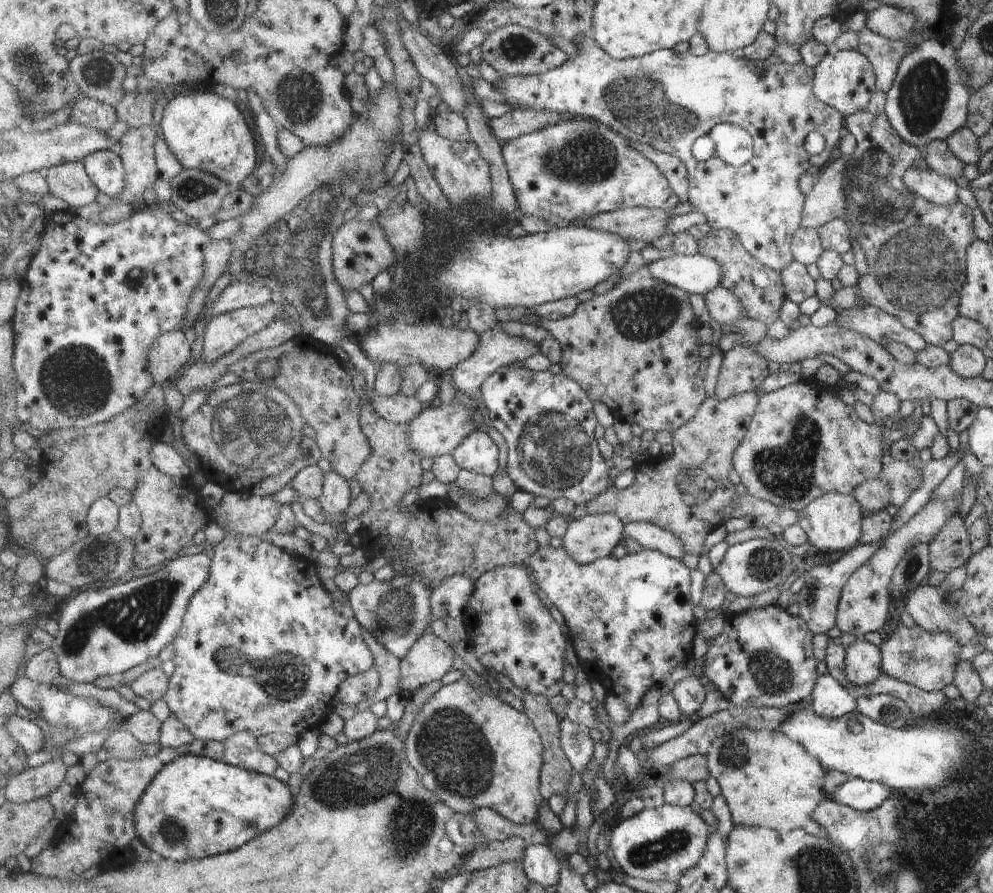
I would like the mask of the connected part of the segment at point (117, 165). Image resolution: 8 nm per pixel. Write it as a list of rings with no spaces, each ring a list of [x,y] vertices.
[[[99,151],[83,160],[84,167],[97,188],[112,199],[124,194],[127,184],[124,164],[118,151]]]

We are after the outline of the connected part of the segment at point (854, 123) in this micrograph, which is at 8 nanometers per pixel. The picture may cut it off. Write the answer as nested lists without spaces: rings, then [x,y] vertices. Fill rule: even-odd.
[[[863,110],[844,116],[842,124],[856,140],[856,147],[847,158],[850,167],[842,184],[844,195],[847,196],[848,213],[858,220],[858,224],[879,224],[883,218],[899,220],[910,209],[915,195],[905,188],[902,176],[906,168],[914,166],[915,159],[921,154],[919,149],[903,142],[884,114],[875,116]]]

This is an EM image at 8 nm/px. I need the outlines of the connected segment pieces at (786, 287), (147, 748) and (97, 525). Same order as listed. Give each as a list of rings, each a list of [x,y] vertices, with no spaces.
[[[791,259],[780,271],[784,296],[798,305],[807,296],[814,296],[814,280],[811,279],[805,266]]]
[[[115,731],[104,743],[105,748],[113,759],[142,759],[157,757],[161,752],[160,743],[141,742],[132,732]]]
[[[101,497],[89,509],[89,532],[100,537],[118,530],[120,523],[120,506],[111,497]]]

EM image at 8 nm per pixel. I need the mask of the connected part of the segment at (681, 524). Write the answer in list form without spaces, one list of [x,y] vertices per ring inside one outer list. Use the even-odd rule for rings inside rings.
[[[751,391],[730,396],[724,401],[714,396],[705,399],[695,418],[674,432],[672,458],[649,458],[647,462],[637,462],[634,482],[627,489],[611,486],[605,494],[585,505],[588,514],[611,513],[620,517],[625,526],[629,523],[656,524],[679,538],[687,554],[697,556],[706,552],[703,546],[707,534],[729,518],[741,518],[747,527],[753,528],[777,524],[784,529],[797,525],[798,511],[775,506],[749,493],[740,496],[727,477],[734,468],[734,450],[754,413],[756,397]]]

